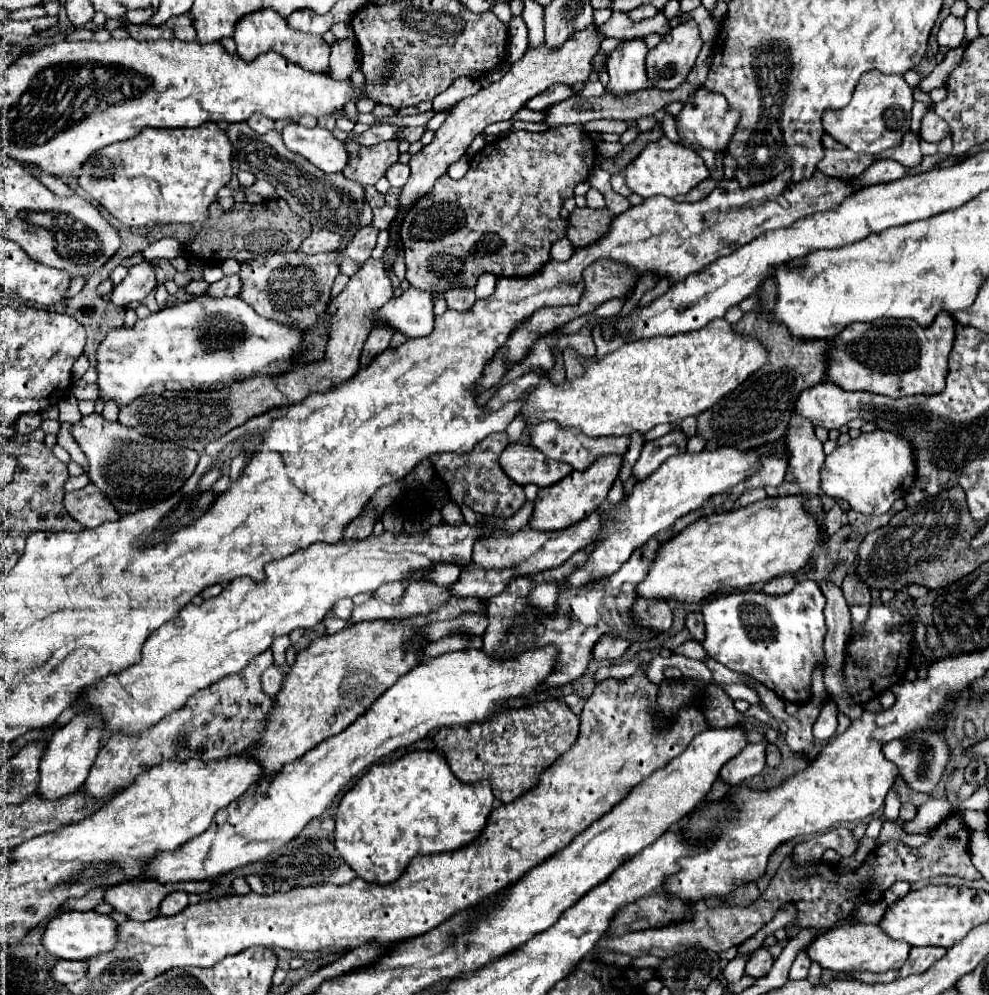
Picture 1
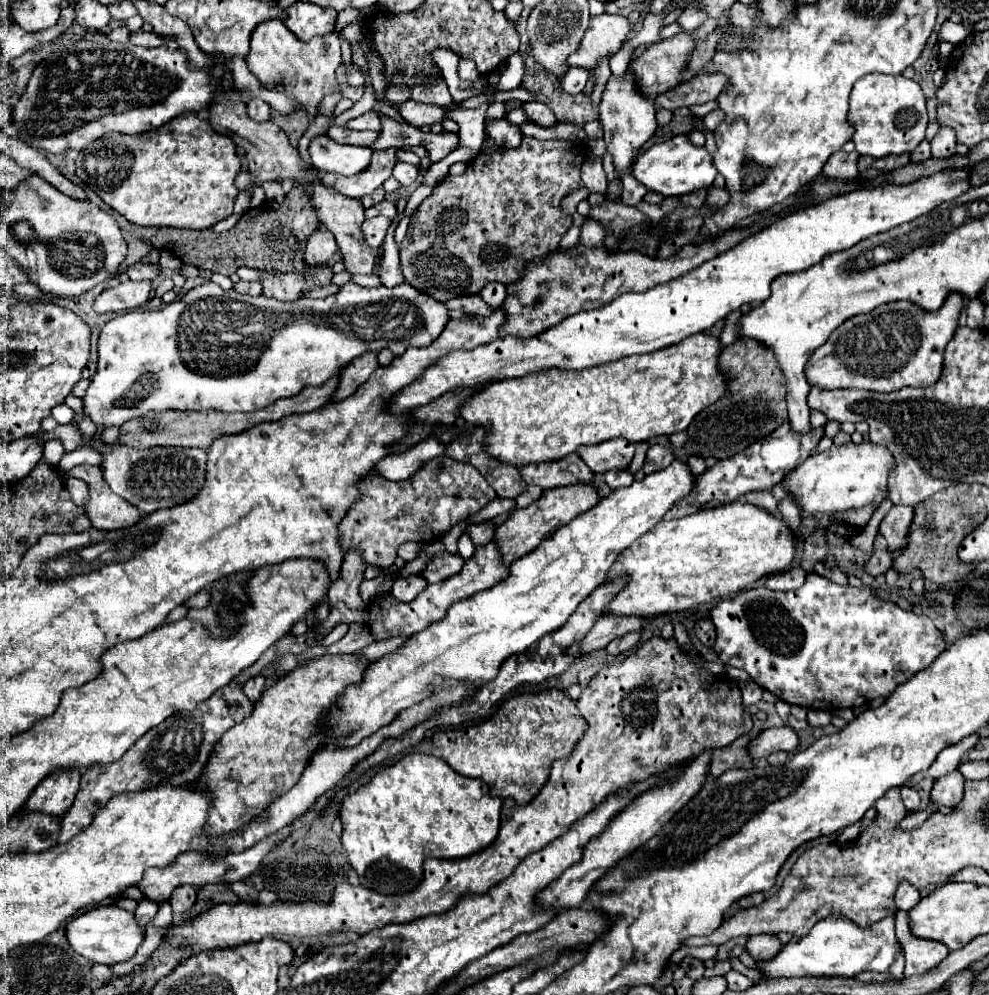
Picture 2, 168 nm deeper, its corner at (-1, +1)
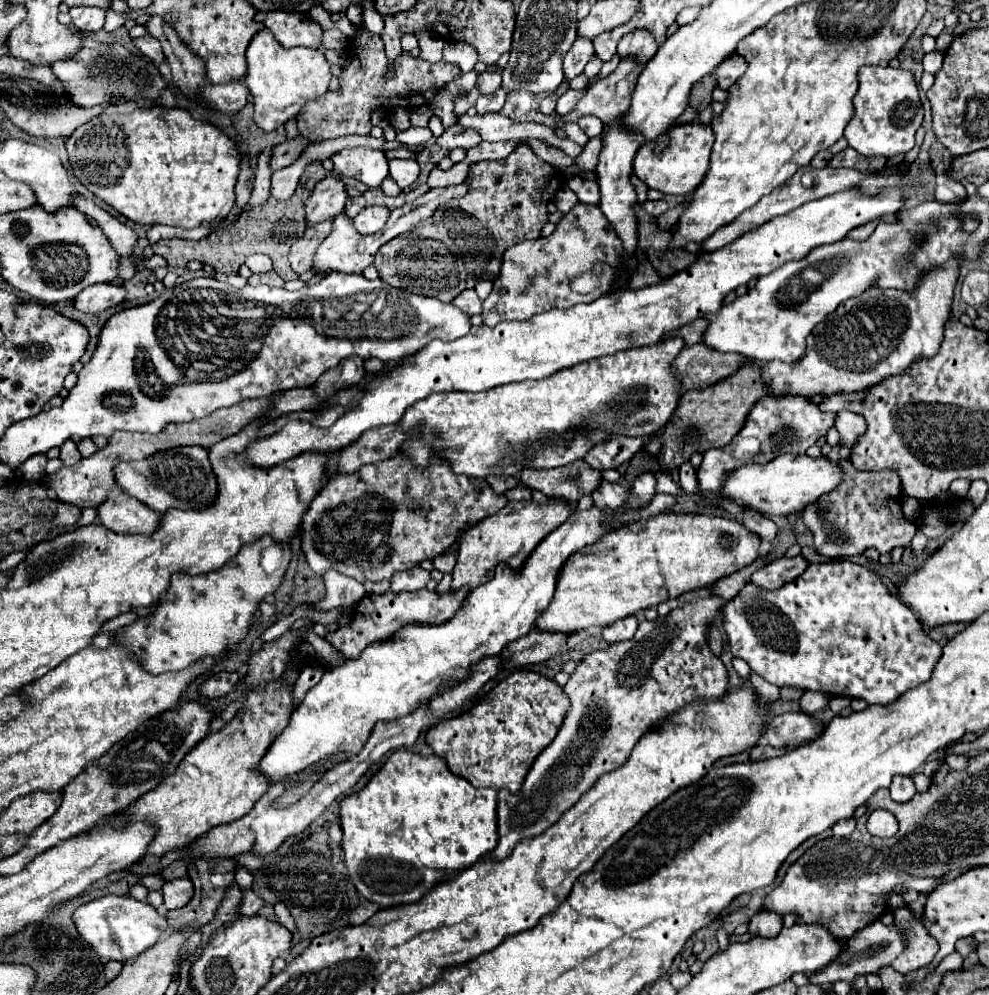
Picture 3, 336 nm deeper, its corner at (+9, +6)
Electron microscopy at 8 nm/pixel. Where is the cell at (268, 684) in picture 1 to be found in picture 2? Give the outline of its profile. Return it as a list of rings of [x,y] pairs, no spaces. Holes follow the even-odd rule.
[[[253,676],[253,678],[249,678],[249,680],[245,682],[245,686],[243,686],[247,698],[249,698],[249,700],[259,700],[261,692],[265,690],[265,682],[267,682],[267,680],[265,680],[263,676]]]

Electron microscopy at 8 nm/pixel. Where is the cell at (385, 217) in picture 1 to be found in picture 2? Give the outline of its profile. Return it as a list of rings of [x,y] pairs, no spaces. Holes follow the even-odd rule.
[[[383,200],[383,202],[379,202],[379,204],[373,204],[371,208],[365,210],[365,216],[367,216],[367,218],[373,218],[373,216],[387,216],[387,218],[393,220],[395,214],[397,214],[397,208],[395,208],[395,204],[389,202],[389,200]]]

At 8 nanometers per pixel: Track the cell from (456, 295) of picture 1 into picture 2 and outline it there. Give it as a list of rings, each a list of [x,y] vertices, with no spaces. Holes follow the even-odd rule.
[[[479,294],[477,296],[453,298],[453,300],[447,302],[447,308],[449,310],[463,310],[467,314],[477,314],[477,316],[489,316],[493,312],[491,306],[487,306]]]

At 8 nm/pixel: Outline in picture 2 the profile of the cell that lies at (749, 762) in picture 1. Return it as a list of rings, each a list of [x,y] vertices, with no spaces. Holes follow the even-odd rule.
[[[781,726],[781,728],[769,728],[763,730],[751,744],[749,744],[749,754],[753,758],[767,758],[773,752],[795,752],[799,746],[797,732],[791,726]]]

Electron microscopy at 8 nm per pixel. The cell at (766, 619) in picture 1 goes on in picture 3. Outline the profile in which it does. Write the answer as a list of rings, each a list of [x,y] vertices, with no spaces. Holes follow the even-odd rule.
[[[835,561],[835,563],[813,563],[805,569],[805,573],[801,577],[797,577],[795,581],[783,585],[781,589],[775,591],[765,591],[753,583],[745,583],[745,587],[741,589],[741,593],[737,593],[731,601],[727,601],[723,605],[723,629],[727,633],[727,643],[729,643],[729,651],[733,653],[733,657],[739,657],[743,661],[747,661],[747,665],[751,667],[753,673],[757,673],[759,677],[763,677],[765,681],[777,685],[777,687],[799,687],[803,691],[821,691],[827,693],[831,697],[849,697],[849,699],[865,699],[867,703],[891,703],[897,699],[897,695],[905,693],[907,689],[913,689],[917,685],[921,685],[923,681],[927,681],[931,677],[931,671],[935,667],[935,663],[941,657],[941,645],[937,641],[933,641],[921,621],[917,619],[917,615],[903,605],[897,597],[893,597],[889,593],[889,589],[885,587],[885,583],[879,579],[877,573],[873,573],[871,569],[863,567],[863,565],[855,565],[851,561]]]

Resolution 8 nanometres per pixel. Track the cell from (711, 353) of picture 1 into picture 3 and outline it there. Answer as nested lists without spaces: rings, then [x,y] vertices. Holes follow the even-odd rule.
[[[671,337],[657,345],[649,345],[649,349],[627,349],[625,353],[617,353],[617,357],[601,357],[601,361],[561,369],[561,373],[555,373],[545,381],[509,383],[479,393],[449,391],[429,395],[429,399],[421,399],[411,405],[401,419],[401,429],[421,429],[421,435],[405,443],[403,449],[409,451],[415,465],[427,465],[429,453],[437,451],[451,463],[455,473],[481,479],[487,475],[519,477],[523,467],[551,469],[583,459],[589,447],[603,441],[603,433],[619,433],[627,437],[649,437],[653,433],[661,433],[681,399],[681,381],[677,379],[679,375],[673,373],[673,361],[683,347],[685,341],[681,337]]]

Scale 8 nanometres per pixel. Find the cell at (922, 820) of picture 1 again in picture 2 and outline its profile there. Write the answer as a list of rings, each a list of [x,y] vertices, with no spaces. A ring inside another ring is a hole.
[[[959,770],[935,780],[933,790],[931,790],[931,800],[937,804],[945,804],[945,806],[957,806],[961,796],[963,796],[963,776]]]

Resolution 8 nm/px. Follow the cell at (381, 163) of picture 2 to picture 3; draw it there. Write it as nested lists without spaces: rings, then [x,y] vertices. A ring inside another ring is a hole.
[[[337,175],[323,177],[315,185],[309,201],[305,203],[305,213],[307,213],[309,225],[331,219],[337,213],[341,213],[345,207],[345,195],[347,195],[345,183],[341,177],[337,177]]]

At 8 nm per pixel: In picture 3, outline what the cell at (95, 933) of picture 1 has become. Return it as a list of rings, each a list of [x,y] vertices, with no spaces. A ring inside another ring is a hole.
[[[107,895],[95,901],[89,901],[73,913],[73,923],[79,933],[79,937],[103,959],[103,961],[129,961],[131,957],[143,953],[151,945],[157,943],[157,939],[167,931],[167,921],[163,915],[159,915],[157,909],[153,909],[147,903],[135,901],[131,897],[117,897]]]

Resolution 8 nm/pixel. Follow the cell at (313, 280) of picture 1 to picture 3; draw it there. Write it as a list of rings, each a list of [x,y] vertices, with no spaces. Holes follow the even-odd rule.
[[[373,205],[373,207],[365,207],[353,219],[353,223],[361,235],[371,235],[371,233],[377,233],[387,219],[389,219],[389,209],[383,205]]]

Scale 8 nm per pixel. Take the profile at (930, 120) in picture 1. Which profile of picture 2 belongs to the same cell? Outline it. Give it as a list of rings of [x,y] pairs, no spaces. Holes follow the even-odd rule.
[[[947,126],[939,128],[937,136],[931,140],[931,156],[933,158],[953,158],[957,156],[957,140],[955,140],[955,132]]]

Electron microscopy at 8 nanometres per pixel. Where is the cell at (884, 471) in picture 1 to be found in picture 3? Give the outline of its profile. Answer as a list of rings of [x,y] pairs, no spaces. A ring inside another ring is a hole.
[[[779,455],[765,465],[743,465],[733,471],[725,481],[721,493],[729,497],[737,505],[753,507],[765,515],[799,515],[807,505],[817,501],[821,495],[831,493],[845,479],[845,469],[839,461],[831,461],[829,457],[809,457],[809,455]]]

